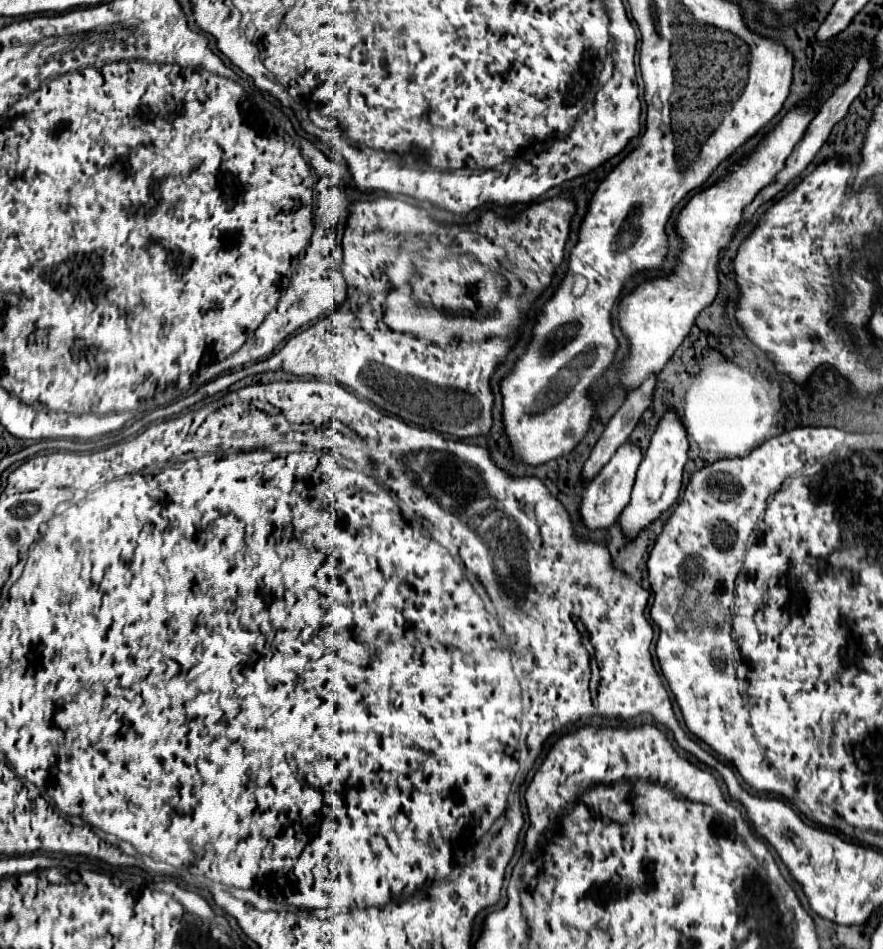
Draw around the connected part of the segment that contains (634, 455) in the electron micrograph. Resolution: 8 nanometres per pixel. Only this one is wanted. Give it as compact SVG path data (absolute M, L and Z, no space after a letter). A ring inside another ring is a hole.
M626 442L616 450L612 460L598 472L598 476L588 482L580 502L580 518L588 530L602 530L612 526L618 520L620 512L630 502L630 494L632 494L632 486L634 486L634 478L640 462L642 462L640 448L634 446L632 442Z

